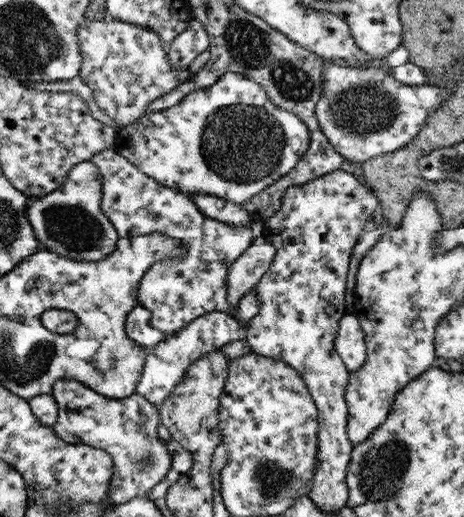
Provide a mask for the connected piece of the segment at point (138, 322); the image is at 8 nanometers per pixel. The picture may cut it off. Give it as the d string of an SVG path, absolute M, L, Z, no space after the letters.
M138 304L128 314L125 324L127 335L145 349L152 349L167 338L162 329L156 329L150 322L151 309Z

